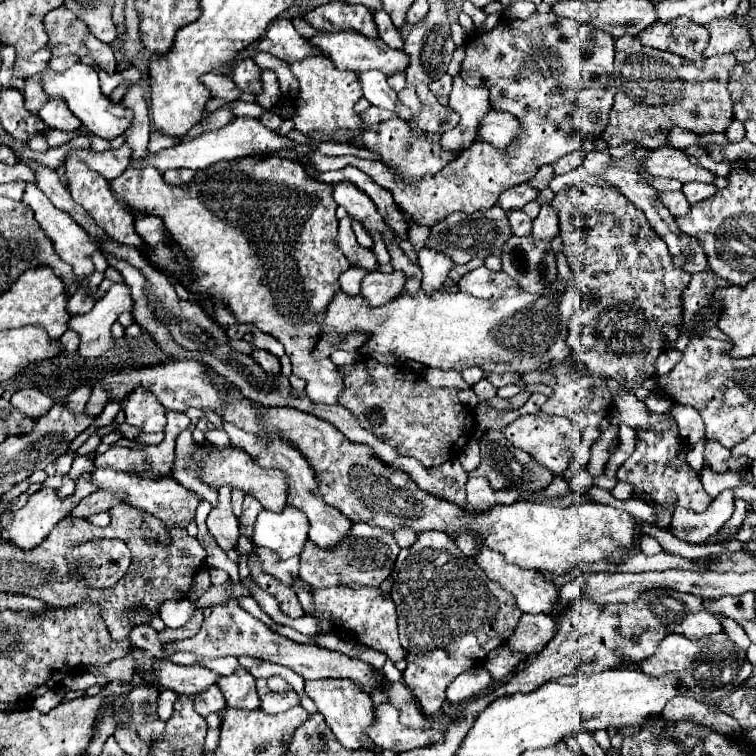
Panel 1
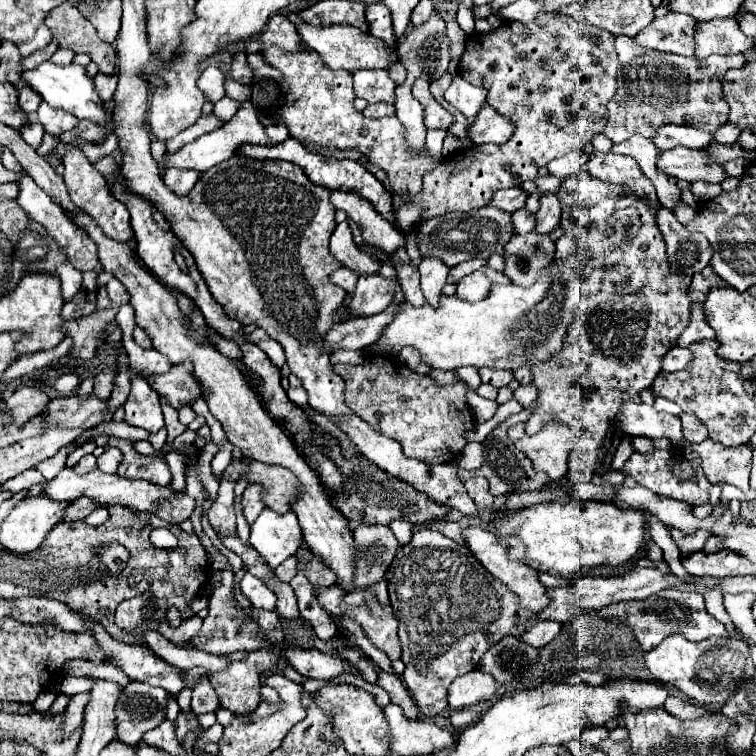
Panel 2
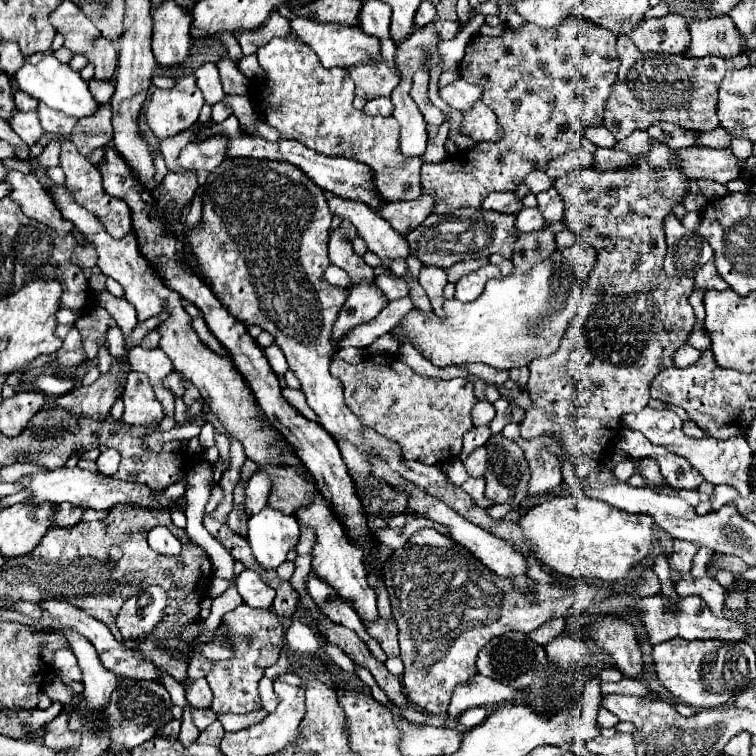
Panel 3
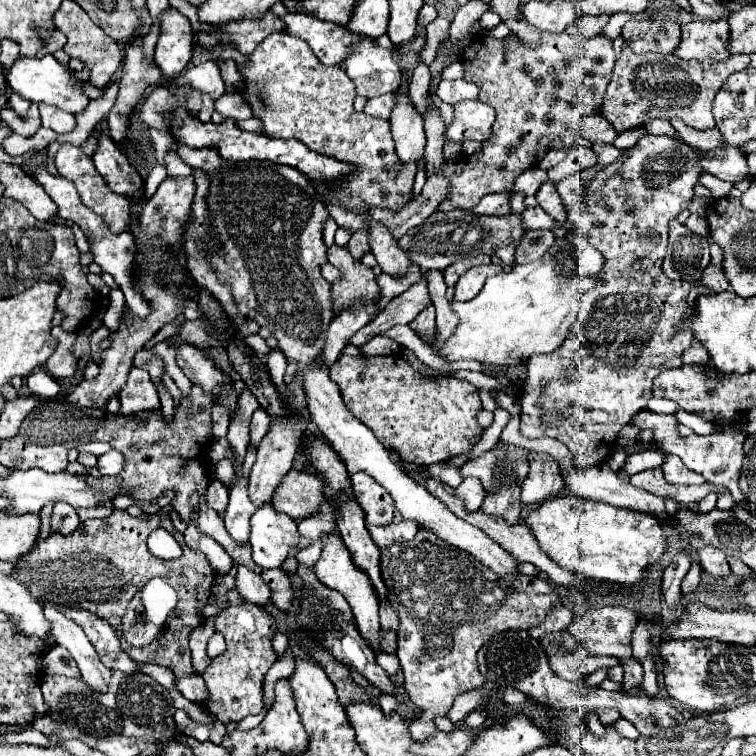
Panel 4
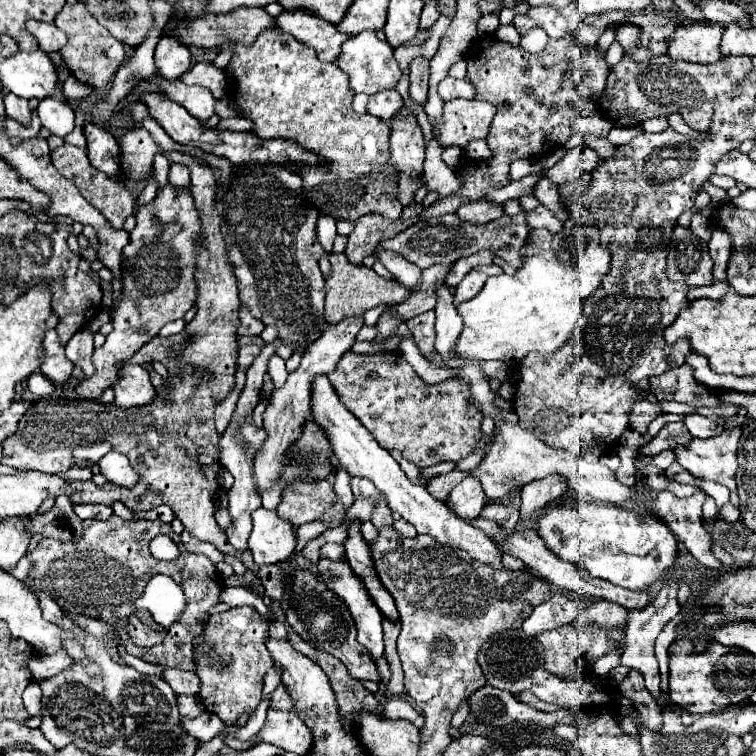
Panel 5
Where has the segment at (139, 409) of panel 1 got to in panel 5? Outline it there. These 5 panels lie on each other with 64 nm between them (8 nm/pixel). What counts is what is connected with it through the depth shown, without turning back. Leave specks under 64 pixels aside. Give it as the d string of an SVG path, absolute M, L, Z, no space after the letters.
M124 364L120 368L118 382L112 388L114 388L114 404L120 408L144 406L150 404L156 396L150 376L146 368L142 368L140 364Z

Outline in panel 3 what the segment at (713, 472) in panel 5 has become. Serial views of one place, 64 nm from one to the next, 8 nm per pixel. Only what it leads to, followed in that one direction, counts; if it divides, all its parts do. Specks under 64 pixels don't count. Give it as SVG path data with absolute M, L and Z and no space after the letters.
M644 408L642 414L632 414L624 418L624 426L632 428L632 430L640 430L652 444L664 446L666 450L686 458L702 476L706 482L710 484L728 484L734 486L740 496L748 496L750 486L748 486L748 464L750 464L750 446L746 442L744 436L730 436L726 440L718 440L712 436L702 436L702 438L692 438L686 436L682 432L682 422L678 418L676 412L672 410L652 410L652 408Z

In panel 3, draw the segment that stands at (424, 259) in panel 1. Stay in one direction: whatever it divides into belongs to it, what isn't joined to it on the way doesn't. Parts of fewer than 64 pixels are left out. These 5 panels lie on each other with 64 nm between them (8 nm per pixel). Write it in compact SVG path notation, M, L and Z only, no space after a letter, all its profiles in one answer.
M422 268L420 272L420 286L426 290L430 302L432 302L432 308L434 308L434 314L444 318L444 286L446 286L446 272L442 268Z

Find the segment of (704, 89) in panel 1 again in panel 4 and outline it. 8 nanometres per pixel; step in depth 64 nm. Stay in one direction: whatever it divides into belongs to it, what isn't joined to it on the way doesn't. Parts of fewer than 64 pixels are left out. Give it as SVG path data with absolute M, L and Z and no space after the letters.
M624 46L612 70L612 80L606 88L600 112L616 128L616 132L644 126L652 118L670 120L672 116L678 116L680 120L684 120L686 126L692 126L696 130L708 130L714 128L714 118L710 108L716 90L724 84L724 80L730 74L740 72L748 66L750 66L748 56L730 56L728 60L722 62L680 60L672 54L638 56L628 46Z

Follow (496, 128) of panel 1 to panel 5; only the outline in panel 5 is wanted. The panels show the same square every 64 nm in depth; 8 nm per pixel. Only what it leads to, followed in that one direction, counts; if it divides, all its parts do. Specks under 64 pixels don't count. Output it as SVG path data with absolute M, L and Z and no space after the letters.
M450 100L444 104L442 122L434 124L436 140L442 148L466 148L470 140L486 140L494 114L496 108L490 102Z

